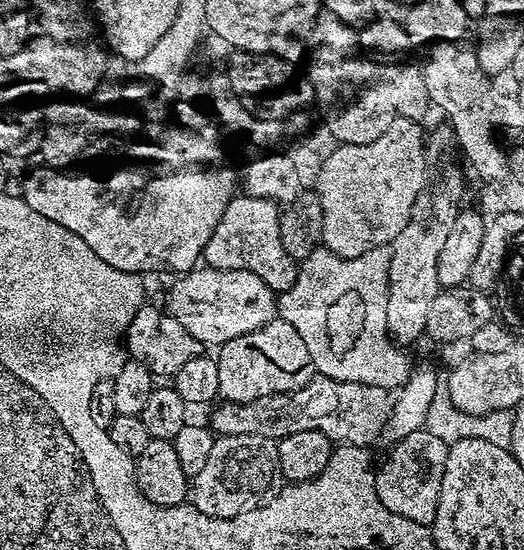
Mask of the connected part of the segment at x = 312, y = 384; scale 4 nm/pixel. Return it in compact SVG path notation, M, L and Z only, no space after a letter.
M314 373L298 391L261 395L247 403L219 402L219 407L210 415L208 426L215 436L255 435L275 441L288 437L288 433L316 429L324 433L331 444L369 448L393 413L394 398L384 387L333 379L329 373Z

